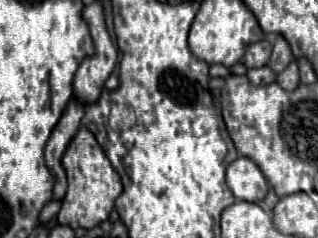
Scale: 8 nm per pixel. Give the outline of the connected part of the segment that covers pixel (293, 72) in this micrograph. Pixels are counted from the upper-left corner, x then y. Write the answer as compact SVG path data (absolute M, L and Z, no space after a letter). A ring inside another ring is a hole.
M289 63L285 71L281 71L277 75L277 83L285 89L285 91L295 91L295 87L299 87L299 69L297 63Z

